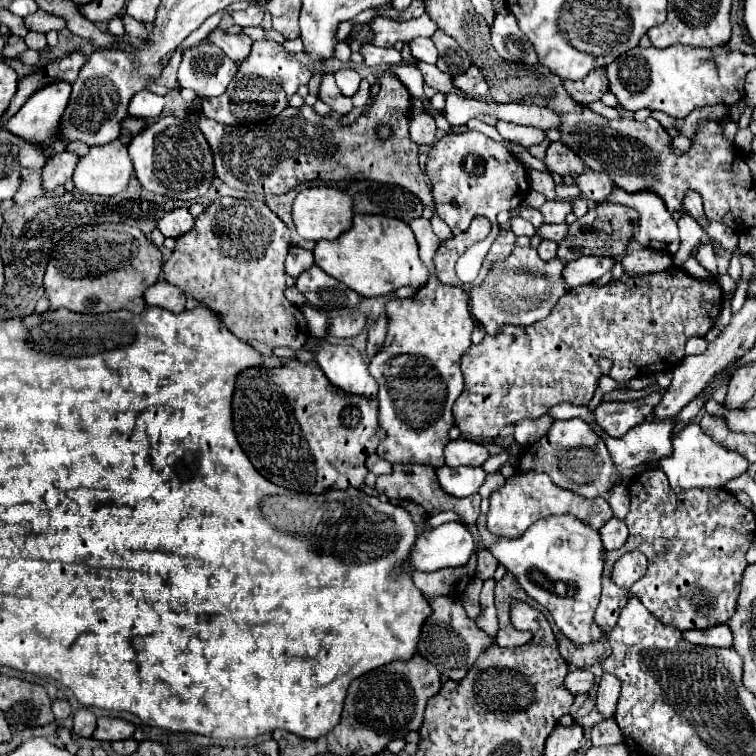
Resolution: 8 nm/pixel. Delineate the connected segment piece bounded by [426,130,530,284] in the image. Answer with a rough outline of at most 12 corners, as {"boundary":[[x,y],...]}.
{"boundary":[[448,132],[426,158],[436,212],[492,234],[456,262],[474,282],[500,232],[498,212],[526,200],[528,174],[500,142]]}

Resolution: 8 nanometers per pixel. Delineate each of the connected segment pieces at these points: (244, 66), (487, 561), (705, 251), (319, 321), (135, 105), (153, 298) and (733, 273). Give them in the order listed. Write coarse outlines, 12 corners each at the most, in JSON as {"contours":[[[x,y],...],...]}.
{"contours":[[[258,40],[206,118],[254,124],[288,108],[310,70]],[[487,549],[477,552],[476,577],[493,578],[496,558]],[[706,242],[698,248],[694,258],[716,272],[714,244]],[[304,304],[302,314],[308,320],[314,338],[328,336],[328,318]],[[148,90],[132,96],[128,114],[156,118],[164,108],[164,98]],[[166,280],[144,292],[148,306],[182,312],[184,292]],[[739,247],[731,256],[727,274],[739,282],[742,267],[739,261],[742,251]]]}

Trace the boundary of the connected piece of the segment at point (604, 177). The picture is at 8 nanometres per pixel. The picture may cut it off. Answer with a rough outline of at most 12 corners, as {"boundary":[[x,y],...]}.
{"boundary":[[592,170],[576,176],[574,184],[586,200],[604,202],[614,190],[608,174]]}

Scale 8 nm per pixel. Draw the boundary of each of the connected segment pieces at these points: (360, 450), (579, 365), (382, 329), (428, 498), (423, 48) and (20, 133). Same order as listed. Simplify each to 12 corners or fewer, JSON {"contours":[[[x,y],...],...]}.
{"contours":[[[316,362],[244,370],[238,442],[270,482],[362,488],[378,402]],[[682,268],[572,288],[462,356],[466,438],[674,370],[722,306]],[[384,314],[368,330],[368,356],[378,354],[386,338]],[[394,464],[378,476],[376,490],[406,498],[426,514],[452,510],[474,524],[480,494],[448,498],[436,490],[436,470]],[[414,38],[410,46],[416,60],[434,64],[438,58],[430,38]],[[72,86],[40,88],[8,130],[44,152],[64,152],[58,128]]]}

